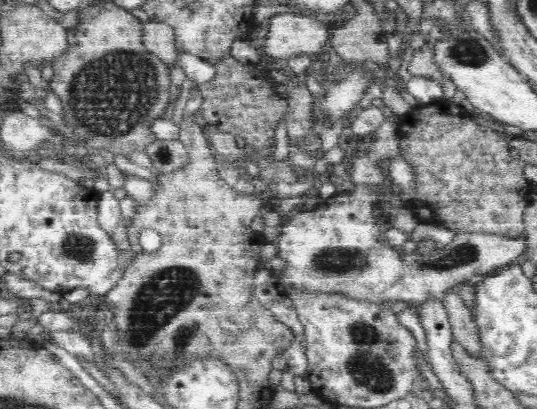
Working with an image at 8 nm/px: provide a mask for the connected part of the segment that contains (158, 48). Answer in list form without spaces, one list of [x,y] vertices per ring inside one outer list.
[[[152,21],[143,27],[144,47],[155,56],[159,57],[169,68],[175,67],[179,53],[175,47],[175,34],[173,26]]]

